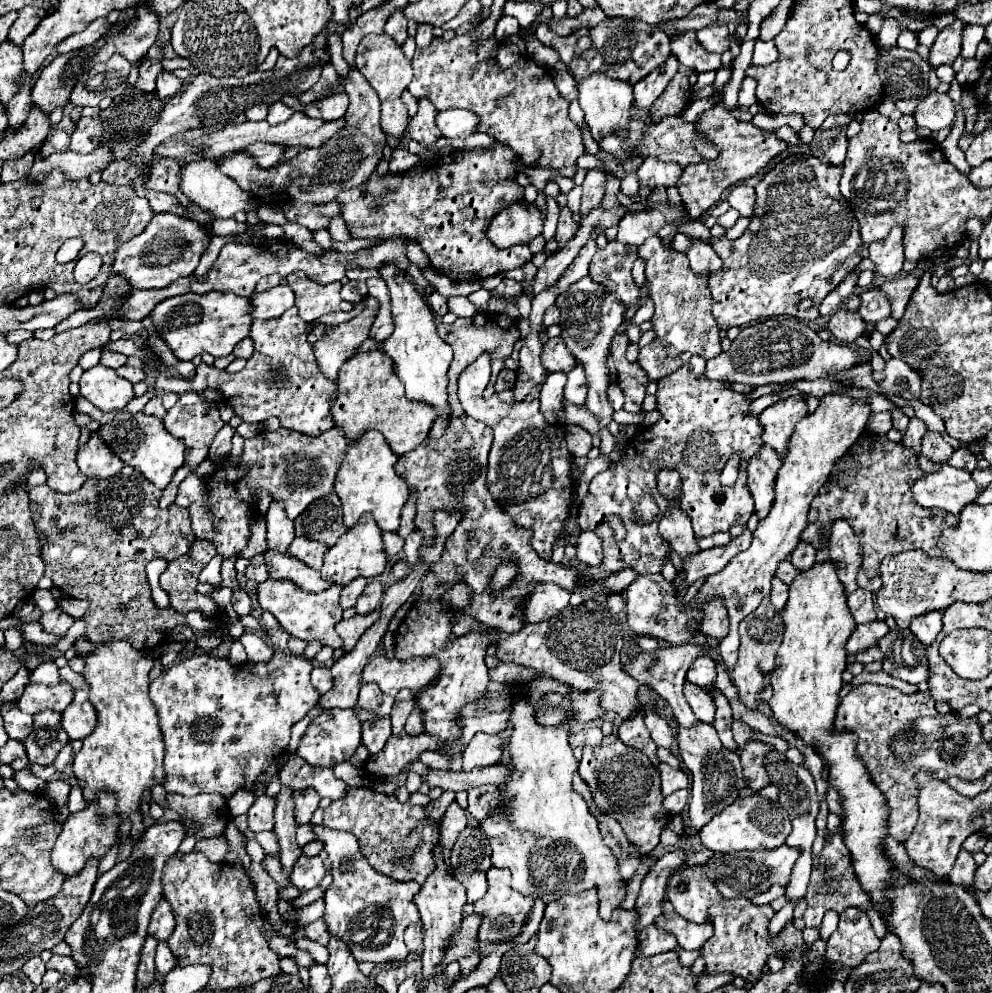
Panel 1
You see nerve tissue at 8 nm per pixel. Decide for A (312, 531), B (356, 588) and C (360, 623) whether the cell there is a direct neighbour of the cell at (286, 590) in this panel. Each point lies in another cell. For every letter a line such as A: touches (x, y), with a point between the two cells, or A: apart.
A: apart
B: touches (339, 599)
C: touches (338, 633)

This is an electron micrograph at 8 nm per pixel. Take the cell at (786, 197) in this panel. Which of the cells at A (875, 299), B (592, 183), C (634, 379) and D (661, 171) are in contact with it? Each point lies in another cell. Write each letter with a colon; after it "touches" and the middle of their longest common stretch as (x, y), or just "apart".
A: apart
B: apart
C: apart
D: apart

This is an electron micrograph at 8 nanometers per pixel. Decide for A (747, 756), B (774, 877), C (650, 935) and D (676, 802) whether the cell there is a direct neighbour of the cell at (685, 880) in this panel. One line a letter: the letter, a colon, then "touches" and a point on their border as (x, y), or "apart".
A: apart
B: touches (712, 882)
C: apart
D: apart

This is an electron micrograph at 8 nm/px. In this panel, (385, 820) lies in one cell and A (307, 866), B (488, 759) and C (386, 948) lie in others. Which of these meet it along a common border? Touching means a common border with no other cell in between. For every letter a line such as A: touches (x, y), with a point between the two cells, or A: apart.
A: apart
B: apart
C: touches (367, 860)

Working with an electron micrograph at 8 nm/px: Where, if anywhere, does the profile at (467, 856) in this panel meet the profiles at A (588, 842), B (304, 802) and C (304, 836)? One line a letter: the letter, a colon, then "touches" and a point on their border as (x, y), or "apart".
A: touches (488, 842)
B: apart
C: apart

